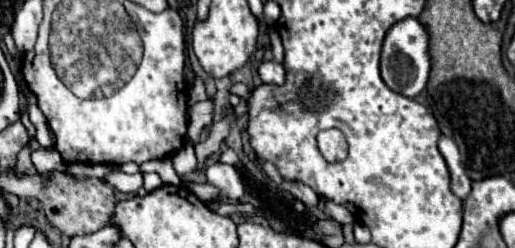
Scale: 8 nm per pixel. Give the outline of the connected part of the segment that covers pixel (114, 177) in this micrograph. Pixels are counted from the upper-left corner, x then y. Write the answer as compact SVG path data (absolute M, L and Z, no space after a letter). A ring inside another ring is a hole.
M116 171L108 174L104 180L124 193L137 193L143 186L143 177L140 173L130 175Z

